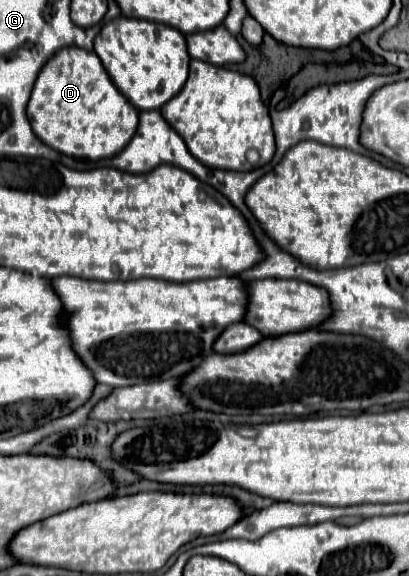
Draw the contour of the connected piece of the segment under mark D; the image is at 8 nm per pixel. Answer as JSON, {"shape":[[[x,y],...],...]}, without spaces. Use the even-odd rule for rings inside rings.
{"shape":[[[65,47],[53,55],[41,69],[33,95],[27,105],[27,117],[35,135],[51,149],[69,157],[105,159],[113,157],[133,139],[139,123],[139,111],[127,103],[127,97],[111,83],[101,59],[93,51]]]}

